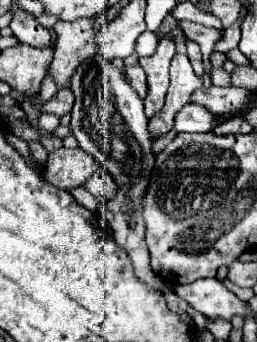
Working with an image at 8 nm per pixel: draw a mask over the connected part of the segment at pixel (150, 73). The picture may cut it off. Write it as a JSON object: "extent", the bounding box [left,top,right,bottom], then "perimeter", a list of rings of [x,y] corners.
{"extent":[138,40,176,118],"perimeter":[[[160,40],[158,48],[152,56],[140,58],[138,64],[146,72],[146,82],[148,82],[148,96],[144,98],[144,112],[148,118],[158,114],[164,106],[164,96],[170,84],[168,68],[172,58],[176,56],[176,46],[170,40]]]}

